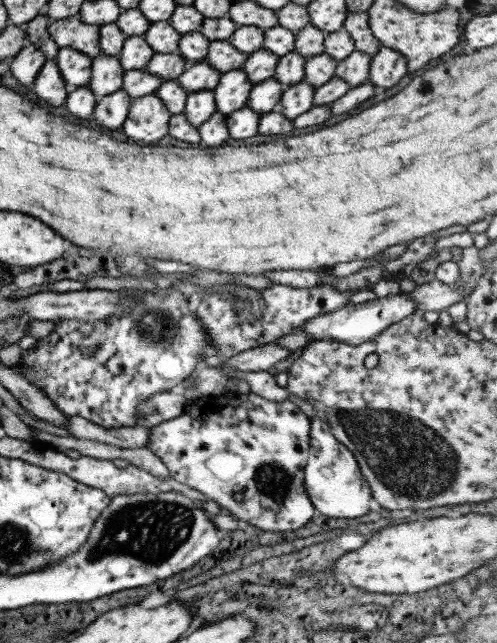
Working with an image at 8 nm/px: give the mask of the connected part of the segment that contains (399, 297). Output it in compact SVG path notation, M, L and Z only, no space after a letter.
M397 293L385 298L375 298L368 302L357 304L345 304L345 306L327 312L324 315L317 315L307 321L301 327L302 331L311 338L317 340L339 340L345 344L363 344L371 340L381 331L384 331L389 325L399 322L399 320L411 315L415 311L415 302L408 298L409 294Z

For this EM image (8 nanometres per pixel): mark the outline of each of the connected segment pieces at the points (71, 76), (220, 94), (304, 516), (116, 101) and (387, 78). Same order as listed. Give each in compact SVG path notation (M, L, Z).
M59 49L56 56L57 68L67 89L85 87L90 80L92 59L72 49Z
M241 68L223 73L218 79L213 98L215 110L228 115L246 106L246 100L252 85L247 81L247 74Z
M253 392L201 395L183 407L183 414L149 427L145 447L166 466L169 476L221 506L227 515L265 530L295 530L315 516L303 485L309 450L310 420L289 400L269 402Z
M122 88L111 94L101 96L96 99L91 118L103 128L119 130L119 128L122 128L123 121L127 118L130 101L127 92Z
M380 47L369 61L367 83L383 90L390 89L407 73L405 56L393 50Z

